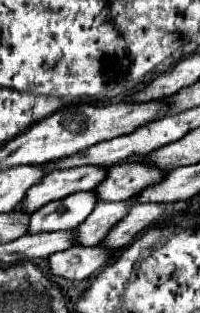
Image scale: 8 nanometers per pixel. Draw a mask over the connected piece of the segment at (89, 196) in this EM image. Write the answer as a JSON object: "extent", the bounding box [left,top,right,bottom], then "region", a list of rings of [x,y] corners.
{"extent":[28,191,98,235],"region":[[[78,191],[60,201],[48,203],[30,217],[28,235],[74,229],[92,213],[96,205],[98,197],[92,191]]]}

